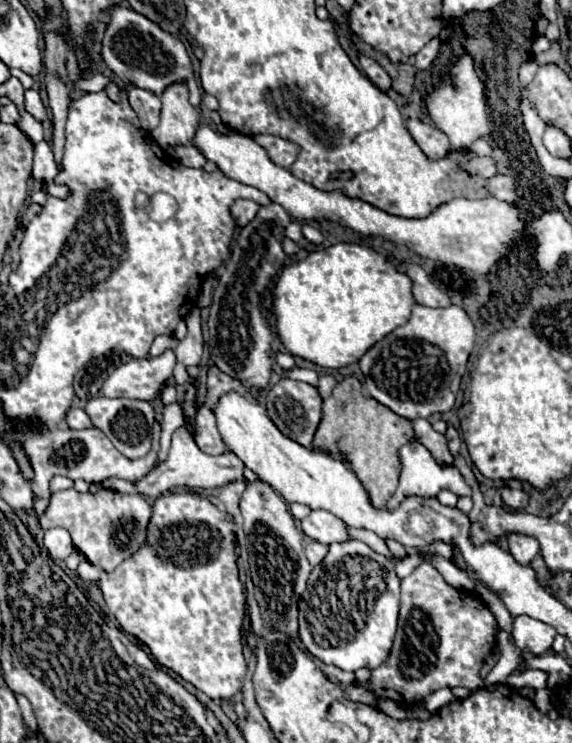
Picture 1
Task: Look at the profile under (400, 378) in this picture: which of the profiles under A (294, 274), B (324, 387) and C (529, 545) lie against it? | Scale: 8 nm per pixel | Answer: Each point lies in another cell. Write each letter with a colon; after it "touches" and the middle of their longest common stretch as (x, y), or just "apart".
A: touches (387, 334)
B: apart
C: apart

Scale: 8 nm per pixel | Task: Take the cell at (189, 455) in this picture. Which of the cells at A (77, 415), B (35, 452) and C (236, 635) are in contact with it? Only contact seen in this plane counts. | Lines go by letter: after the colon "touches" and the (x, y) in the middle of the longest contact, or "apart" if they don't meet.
A: apart
B: touches (124, 479)
C: touches (172, 490)

